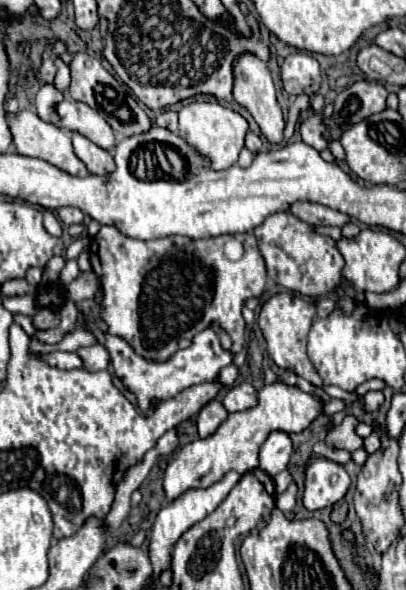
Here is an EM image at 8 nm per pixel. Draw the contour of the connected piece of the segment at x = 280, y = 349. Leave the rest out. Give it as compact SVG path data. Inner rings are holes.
M280 293L280 295L274 295L270 301L264 303L262 311L260 311L260 317L258 317L258 325L262 329L262 335L266 339L266 345L268 345L268 355L274 359L274 363L280 367L280 369L290 369L294 371L296 375L304 377L306 381L310 381L312 385L324 389L330 397L338 397L338 399L344 399L346 403L354 403L358 401L360 397L356 393L348 393L348 391L342 391L340 387L326 387L320 379L320 375L314 371L314 365L310 363L310 357L306 355L306 339L308 339L308 331L312 327L316 319L316 305L314 303L308 303L308 301L302 301L298 297L292 297L288 293Z

